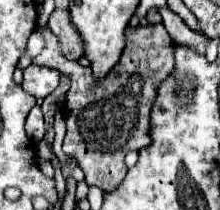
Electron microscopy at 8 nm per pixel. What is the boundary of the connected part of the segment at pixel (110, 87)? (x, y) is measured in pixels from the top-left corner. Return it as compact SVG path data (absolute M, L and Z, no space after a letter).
M149 24L139 28L127 28L127 46L119 64L103 78L95 80L91 68L83 68L77 60L63 56L57 36L51 30L43 30L45 48L33 60L39 66L55 68L71 78L71 88L65 100L67 136L63 152L73 156L85 172L89 186L99 186L105 192L113 192L127 174L123 162L131 150L143 150L149 144L149 114L157 98L159 84L175 70L175 42L163 24Z

